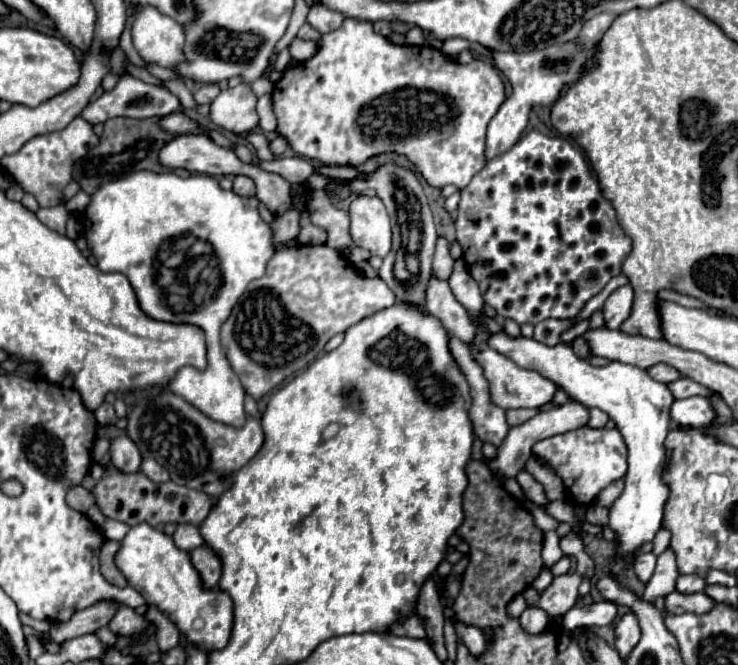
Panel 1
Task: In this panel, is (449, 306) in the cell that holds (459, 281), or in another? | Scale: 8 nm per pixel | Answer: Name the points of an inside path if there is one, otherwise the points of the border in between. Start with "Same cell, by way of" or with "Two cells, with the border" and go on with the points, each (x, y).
Two cells, with the border (449, 281), (456, 300), (473, 317)

